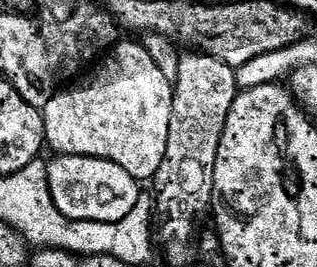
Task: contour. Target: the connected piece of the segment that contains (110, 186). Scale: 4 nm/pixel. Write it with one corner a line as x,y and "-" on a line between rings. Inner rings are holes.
63,154
48,163
49,187
55,206
63,216
84,222
118,222
135,208
143,196
142,183
119,164
82,154

